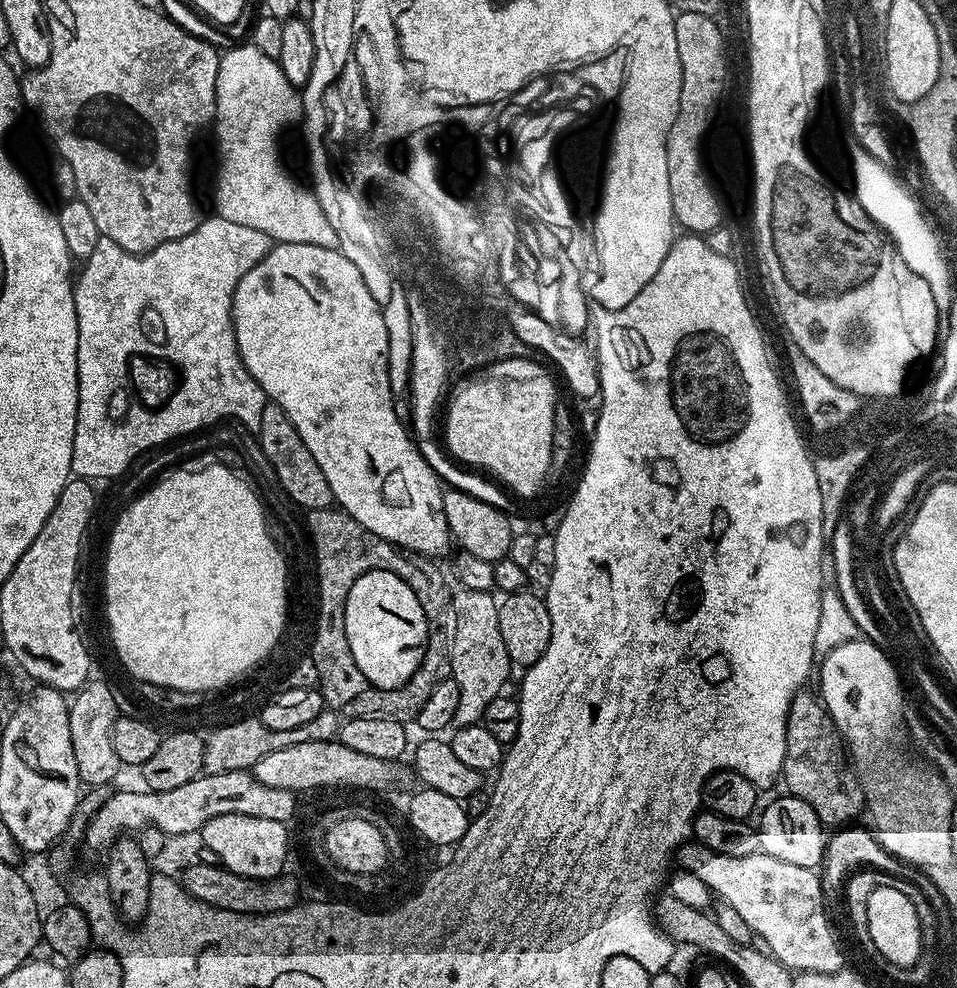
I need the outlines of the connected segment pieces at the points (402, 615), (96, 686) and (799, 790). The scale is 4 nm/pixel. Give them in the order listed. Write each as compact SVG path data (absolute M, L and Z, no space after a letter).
M370 570L352 583L345 599L345 632L354 662L373 688L402 686L423 662L426 617L414 590L390 570Z
M89 679L83 688L71 697L69 706L70 737L77 762L78 778L84 786L108 786L122 771L118 754L114 754L114 722L118 715L116 696L104 680Z
M801 690L790 702L786 718L786 754L782 784L791 795L806 802L818 814L825 826L848 826L866 808L866 788L863 783L855 784L844 769L846 748L828 709L819 695Z

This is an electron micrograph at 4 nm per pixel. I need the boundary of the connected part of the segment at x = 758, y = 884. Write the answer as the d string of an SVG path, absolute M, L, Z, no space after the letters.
M689 842L681 844L676 850L675 863L683 871L698 874L702 882L717 897L720 896L725 905L733 907L738 916L750 926L754 935L761 935L771 945L773 956L781 960L790 970L796 972L838 972L845 967L844 956L836 945L836 936L828 925L829 913L824 907L824 895L820 889L820 877L811 868L794 866L790 862L782 862L782 858L774 858L763 850L752 852L749 856L731 856L715 852L705 846Z

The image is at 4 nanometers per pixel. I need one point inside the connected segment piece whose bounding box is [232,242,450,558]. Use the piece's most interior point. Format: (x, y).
(311, 334)

